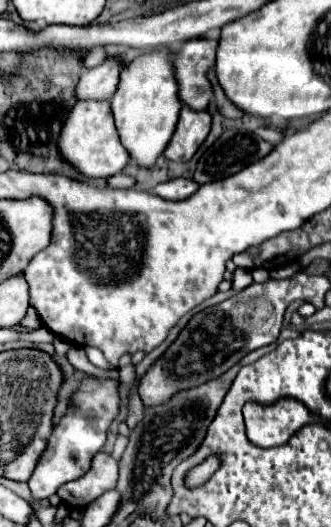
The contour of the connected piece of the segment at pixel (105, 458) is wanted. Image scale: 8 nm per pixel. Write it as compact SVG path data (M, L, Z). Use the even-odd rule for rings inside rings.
M99 452L93 458L91 470L81 478L63 484L57 494L71 508L87 508L89 504L93 504L93 500L97 500L97 496L115 488L117 470L117 460L111 454Z

